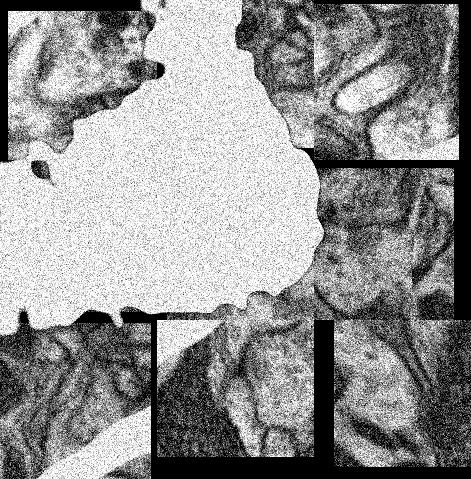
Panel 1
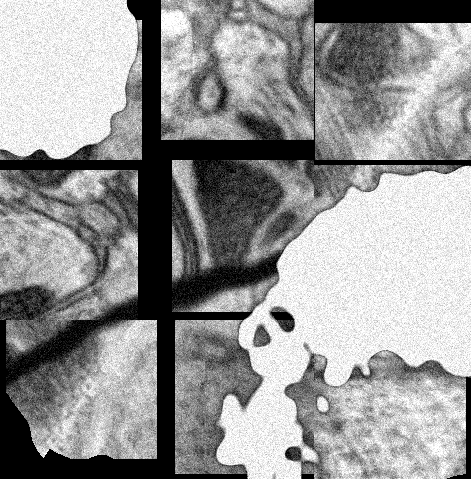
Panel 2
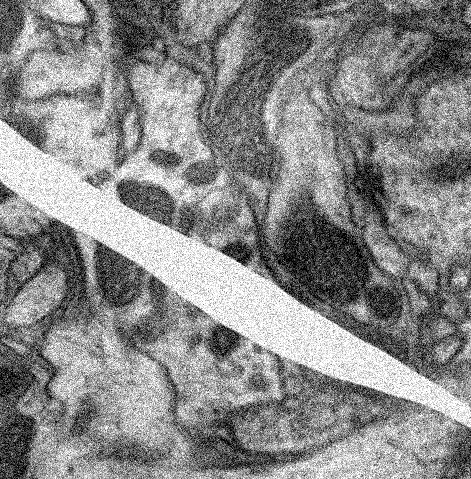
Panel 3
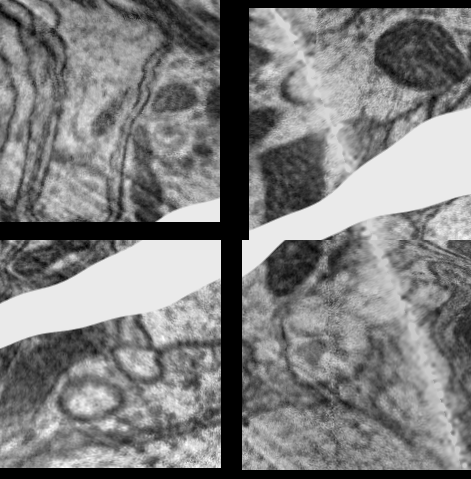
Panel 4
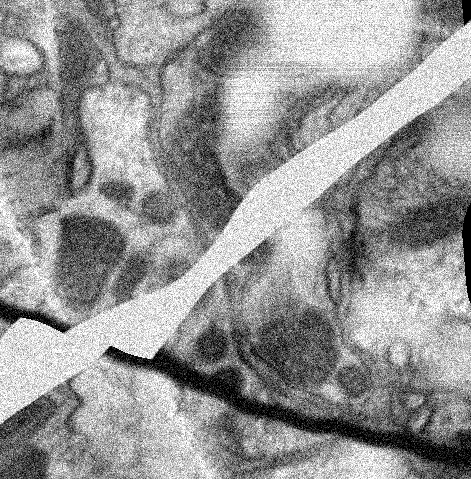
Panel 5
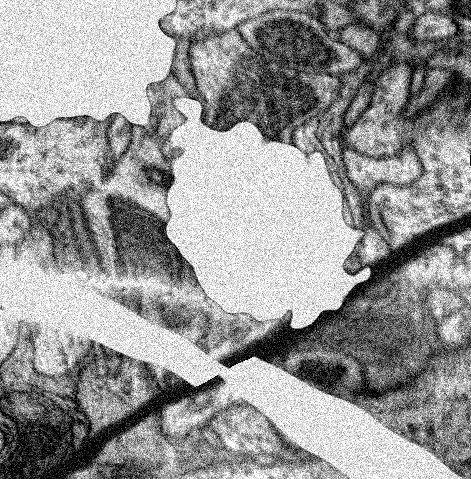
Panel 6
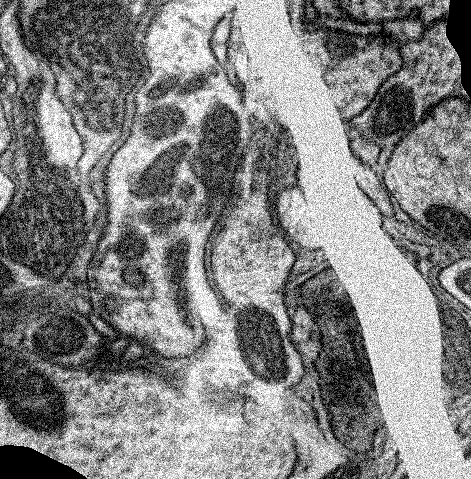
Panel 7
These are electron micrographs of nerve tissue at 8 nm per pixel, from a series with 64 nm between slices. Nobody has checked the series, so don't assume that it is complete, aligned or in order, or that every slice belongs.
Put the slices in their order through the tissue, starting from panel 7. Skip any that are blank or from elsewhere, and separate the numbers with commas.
7, 1, 6, 3, 5, 2, 4

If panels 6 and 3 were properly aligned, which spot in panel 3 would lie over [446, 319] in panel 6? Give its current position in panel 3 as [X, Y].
[435, 344]

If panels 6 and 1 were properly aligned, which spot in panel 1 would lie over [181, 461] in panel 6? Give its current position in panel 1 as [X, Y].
[60, 122]

